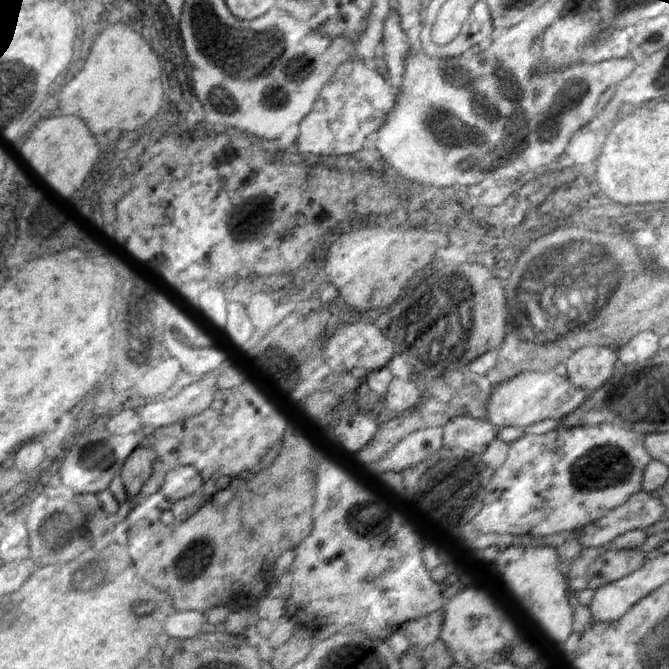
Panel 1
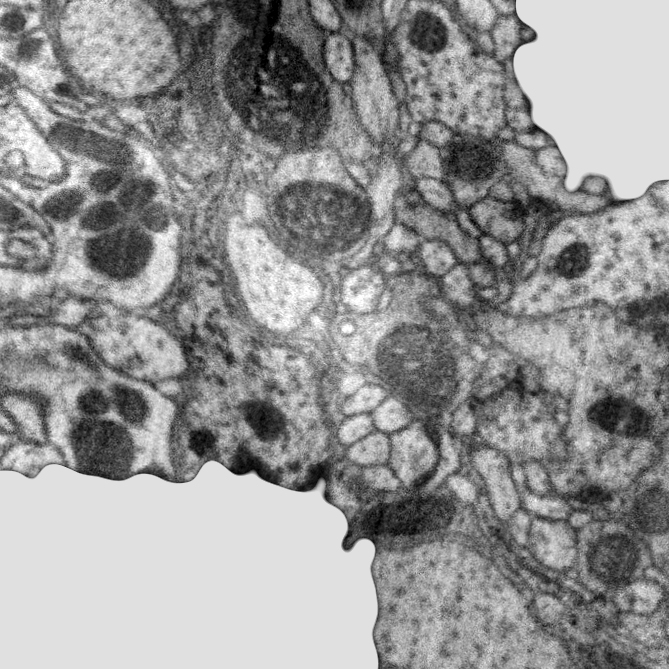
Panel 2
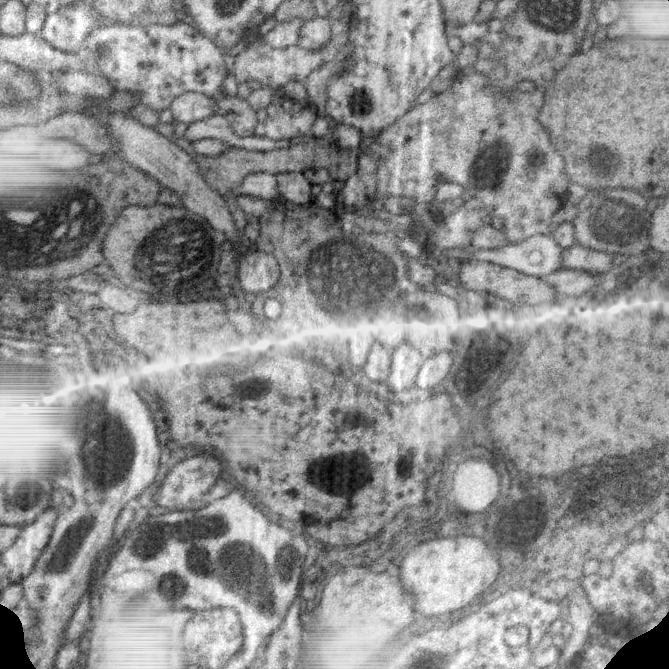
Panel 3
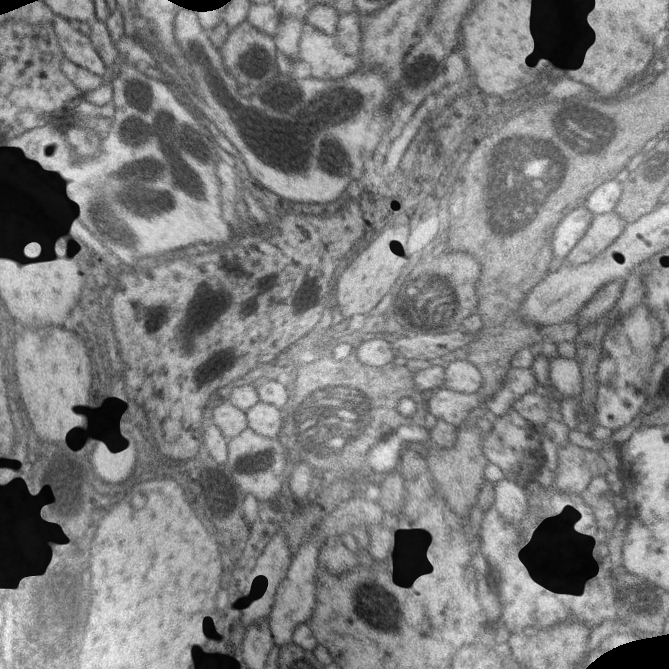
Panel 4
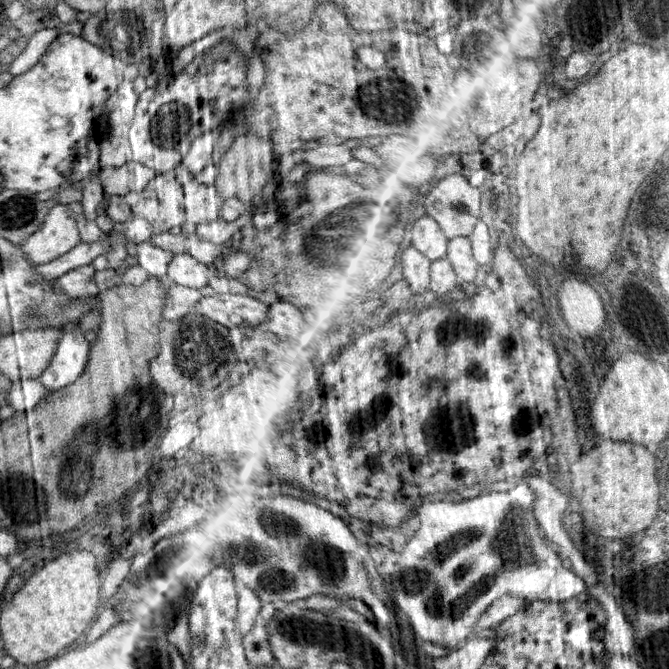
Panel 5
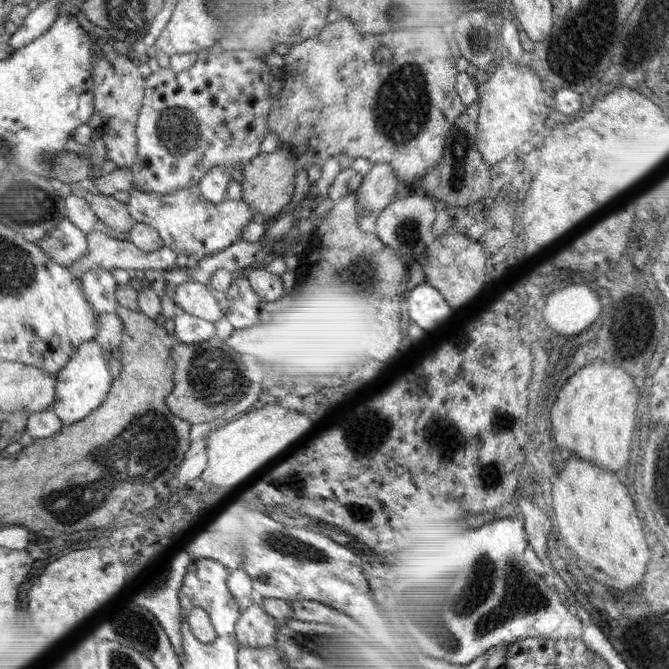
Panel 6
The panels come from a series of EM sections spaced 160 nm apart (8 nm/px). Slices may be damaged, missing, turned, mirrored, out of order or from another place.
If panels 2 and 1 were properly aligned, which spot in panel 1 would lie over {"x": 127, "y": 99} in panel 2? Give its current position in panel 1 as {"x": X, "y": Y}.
{"x": 602, "y": 153}

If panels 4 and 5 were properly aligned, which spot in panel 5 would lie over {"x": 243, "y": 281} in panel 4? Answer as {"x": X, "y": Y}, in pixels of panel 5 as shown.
{"x": 415, "y": 445}

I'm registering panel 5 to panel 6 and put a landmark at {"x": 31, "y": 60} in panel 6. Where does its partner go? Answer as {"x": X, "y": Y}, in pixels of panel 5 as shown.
{"x": 29, "y": 85}

